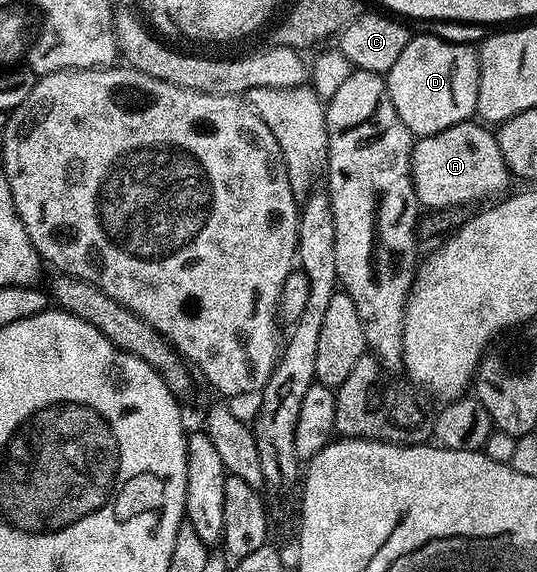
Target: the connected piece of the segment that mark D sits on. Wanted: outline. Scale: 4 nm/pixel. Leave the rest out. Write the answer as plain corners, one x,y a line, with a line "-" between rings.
416,33
405,44
405,52
397,56
397,64
386,75
389,96
401,124
412,136
433,136
458,122
468,121
477,108
479,87
479,56
474,49

